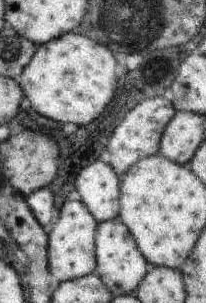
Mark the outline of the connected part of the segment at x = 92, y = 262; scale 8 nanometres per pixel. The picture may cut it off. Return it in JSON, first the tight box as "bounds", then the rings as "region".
{"bounds":[48,196,98,284],"region":[[[76,196],[66,200],[61,211],[56,214],[58,222],[48,235],[48,269],[55,284],[72,281],[85,275],[95,273],[96,269],[96,228],[98,222],[86,209],[86,206],[77,200]]]}

